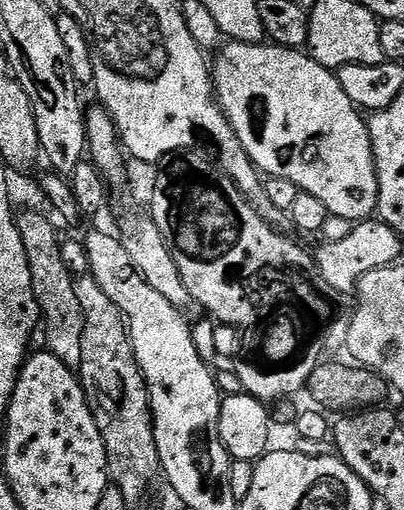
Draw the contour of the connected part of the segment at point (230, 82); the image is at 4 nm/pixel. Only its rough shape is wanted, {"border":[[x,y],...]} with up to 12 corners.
{"border":[[228,41],[215,97],[255,167],[354,224],[371,131],[302,49]]}

